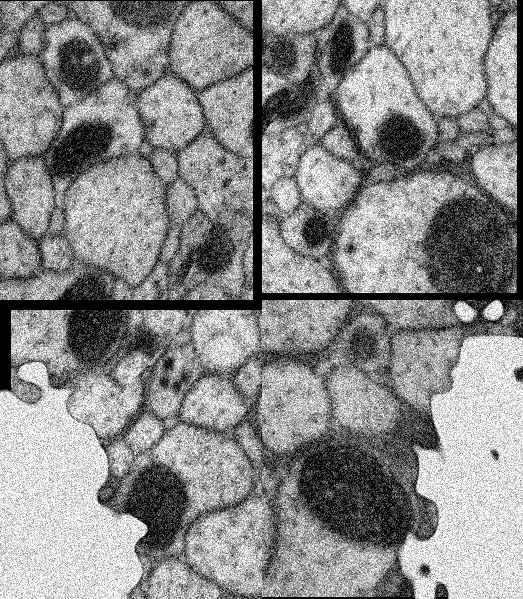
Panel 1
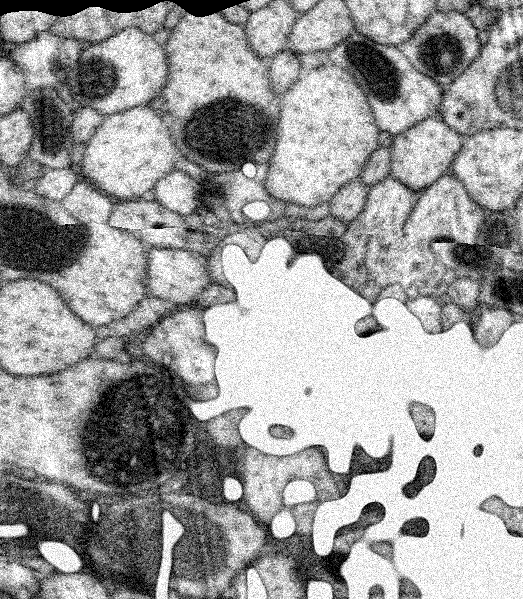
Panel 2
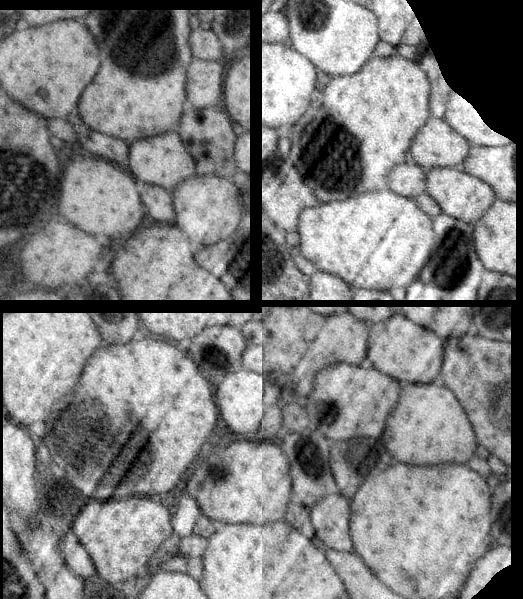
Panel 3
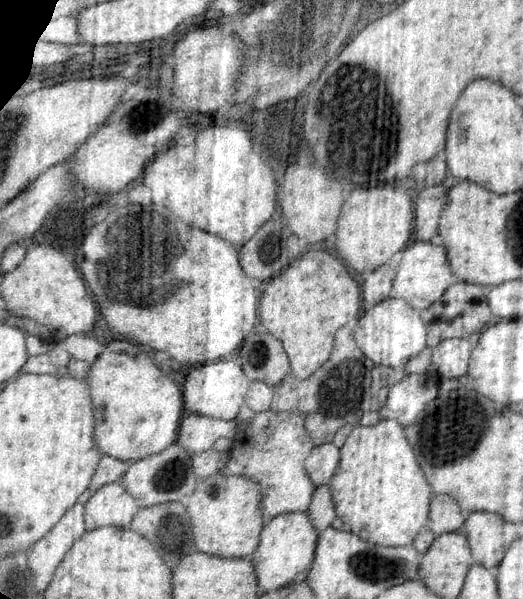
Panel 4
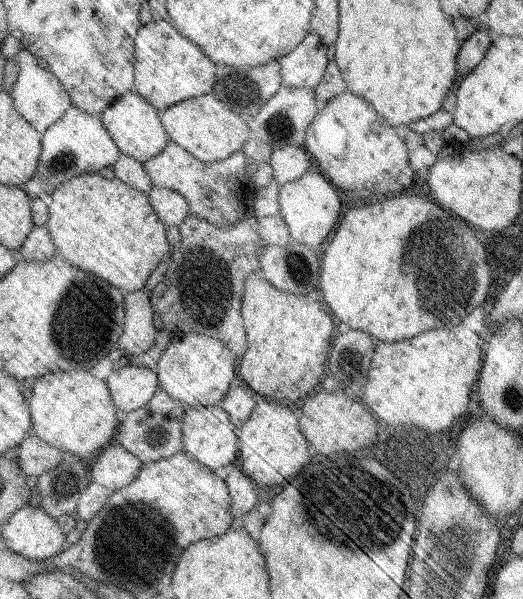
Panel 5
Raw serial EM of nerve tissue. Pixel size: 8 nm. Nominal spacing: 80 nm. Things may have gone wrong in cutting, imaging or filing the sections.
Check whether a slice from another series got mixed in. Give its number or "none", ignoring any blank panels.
none

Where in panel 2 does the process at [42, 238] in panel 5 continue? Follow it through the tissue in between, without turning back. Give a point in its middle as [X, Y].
[284, 72]

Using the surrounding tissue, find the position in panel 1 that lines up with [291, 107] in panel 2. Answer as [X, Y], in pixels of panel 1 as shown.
[86, 245]

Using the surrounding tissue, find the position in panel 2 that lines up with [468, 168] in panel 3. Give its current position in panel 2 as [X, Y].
[305, 5]

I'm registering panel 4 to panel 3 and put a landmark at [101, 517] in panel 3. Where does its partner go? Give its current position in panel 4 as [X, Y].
[60, 267]

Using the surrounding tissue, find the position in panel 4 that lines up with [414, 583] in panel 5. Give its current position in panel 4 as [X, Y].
[354, 27]

